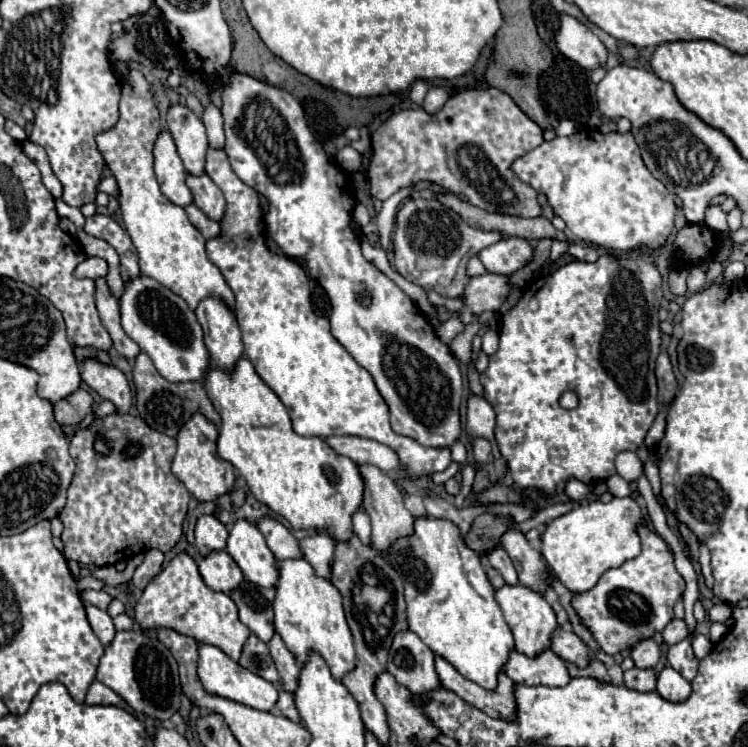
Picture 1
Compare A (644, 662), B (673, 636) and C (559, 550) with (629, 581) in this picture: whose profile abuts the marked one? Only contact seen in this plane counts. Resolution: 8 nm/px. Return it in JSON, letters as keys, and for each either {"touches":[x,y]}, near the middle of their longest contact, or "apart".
{"A":{"touches":[640,640]},"B":{"touches":[666,624]},"C":{"touches":[620,564]}}

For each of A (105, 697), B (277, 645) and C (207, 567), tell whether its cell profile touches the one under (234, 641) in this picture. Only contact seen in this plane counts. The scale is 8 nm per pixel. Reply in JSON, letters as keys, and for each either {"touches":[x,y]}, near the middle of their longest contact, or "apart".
{"A":"apart","B":"apart","C":{"touches":[207,584]}}

